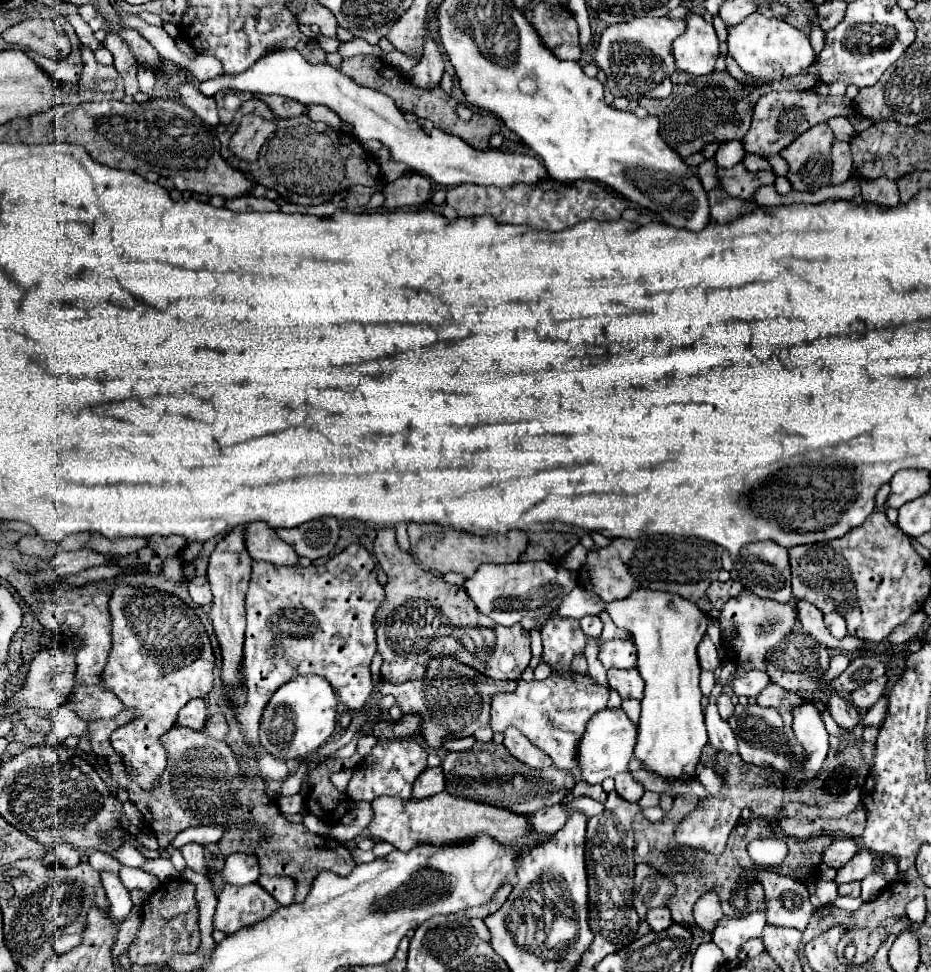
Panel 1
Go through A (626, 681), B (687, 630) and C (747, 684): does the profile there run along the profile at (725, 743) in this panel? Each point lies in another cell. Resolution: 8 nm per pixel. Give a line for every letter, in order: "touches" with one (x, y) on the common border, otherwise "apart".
A: apart
B: touches (705, 724)
C: apart

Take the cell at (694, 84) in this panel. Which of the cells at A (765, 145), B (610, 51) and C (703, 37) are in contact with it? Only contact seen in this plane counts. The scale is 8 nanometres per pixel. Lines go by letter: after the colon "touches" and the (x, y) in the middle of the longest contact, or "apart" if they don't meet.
A: touches (750, 123)
B: touches (670, 92)
C: touches (692, 74)

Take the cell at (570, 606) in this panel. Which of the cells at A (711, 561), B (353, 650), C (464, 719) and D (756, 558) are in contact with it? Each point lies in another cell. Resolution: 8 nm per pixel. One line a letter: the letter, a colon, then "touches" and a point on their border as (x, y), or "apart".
A: touches (587, 590)
B: apart
C: apart
D: apart

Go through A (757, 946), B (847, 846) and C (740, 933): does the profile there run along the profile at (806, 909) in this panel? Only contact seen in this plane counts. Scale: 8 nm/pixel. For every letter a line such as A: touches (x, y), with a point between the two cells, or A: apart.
A: apart
B: apart
C: touches (765, 916)

